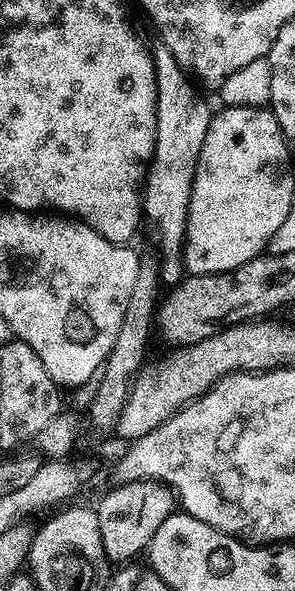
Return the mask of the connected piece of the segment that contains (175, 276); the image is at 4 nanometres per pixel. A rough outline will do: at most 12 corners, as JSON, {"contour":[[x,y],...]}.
{"contour":[[153,47],[156,144],[144,214],[161,281],[177,285],[196,164],[212,109],[168,48]]}

